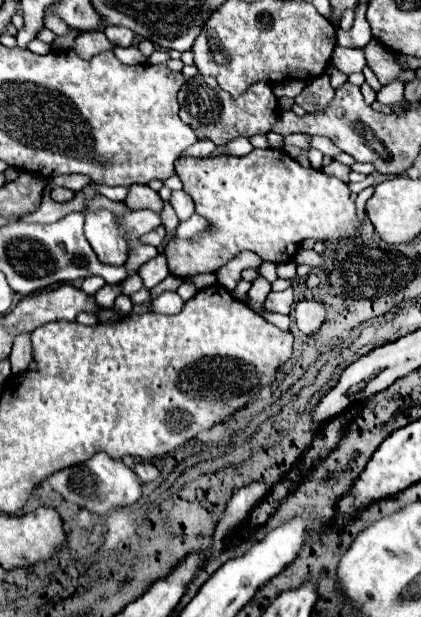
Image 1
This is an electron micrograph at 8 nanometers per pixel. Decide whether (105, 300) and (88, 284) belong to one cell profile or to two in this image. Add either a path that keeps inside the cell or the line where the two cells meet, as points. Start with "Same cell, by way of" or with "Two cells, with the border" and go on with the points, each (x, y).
Two cells, with the border (93, 296), (94, 293), (97, 293), (101, 288), (103, 288), (103, 286), (105, 286), (106, 283)

